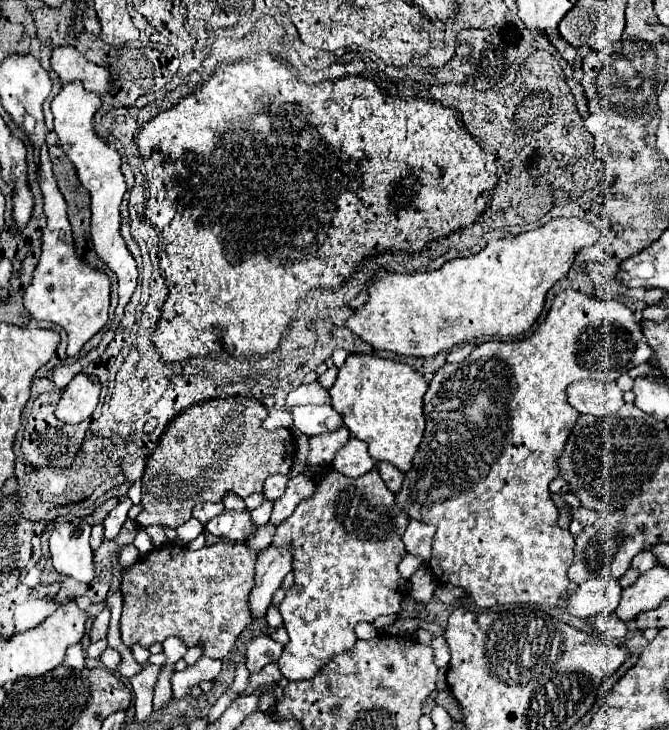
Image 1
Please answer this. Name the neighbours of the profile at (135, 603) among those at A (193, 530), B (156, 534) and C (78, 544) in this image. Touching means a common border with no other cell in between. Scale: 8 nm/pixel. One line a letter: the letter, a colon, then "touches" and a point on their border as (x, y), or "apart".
A: touches (178, 544)
B: touches (161, 546)
C: apart

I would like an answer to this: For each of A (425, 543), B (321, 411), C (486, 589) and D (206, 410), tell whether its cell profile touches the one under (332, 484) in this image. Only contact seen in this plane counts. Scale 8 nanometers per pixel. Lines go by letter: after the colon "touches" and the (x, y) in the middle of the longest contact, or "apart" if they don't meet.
A: touches (402, 534)
B: apart
C: touches (401, 507)
D: apart

